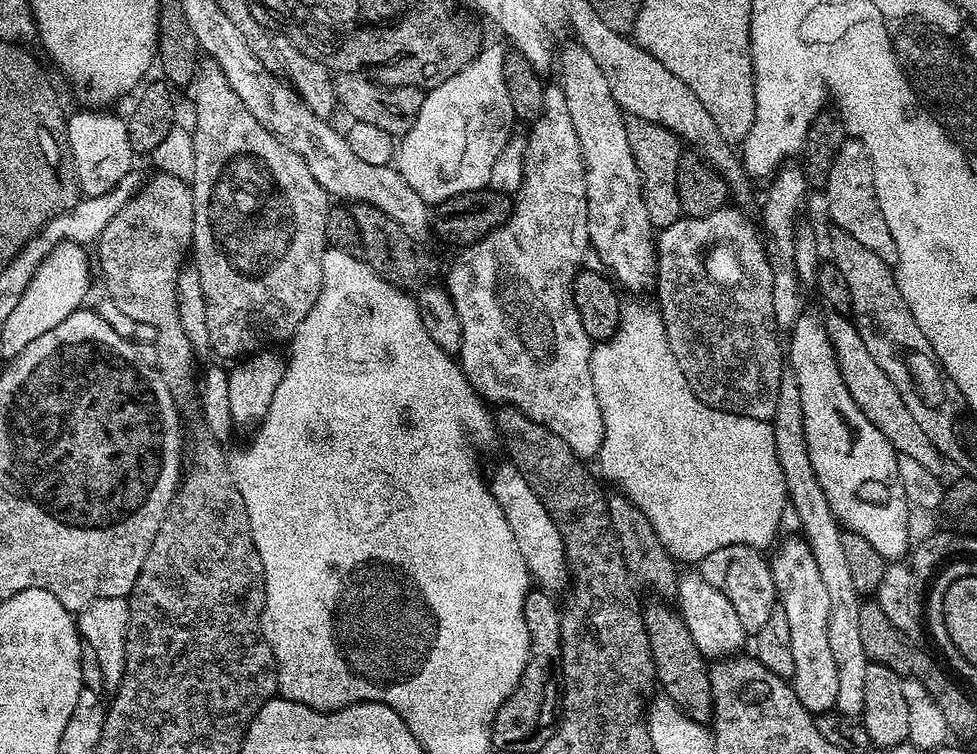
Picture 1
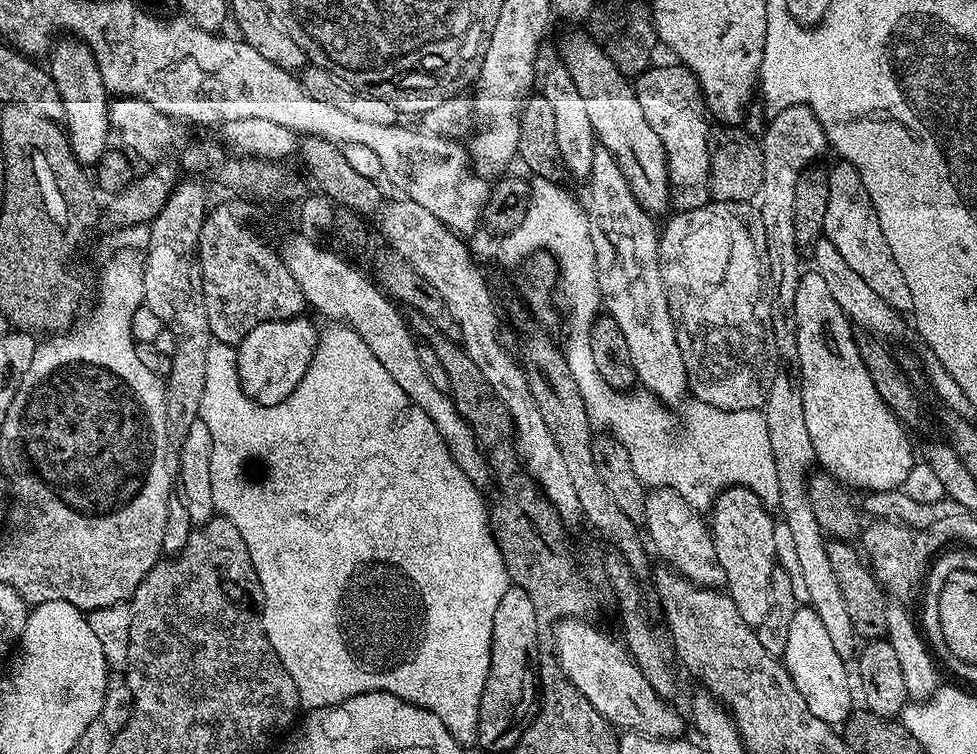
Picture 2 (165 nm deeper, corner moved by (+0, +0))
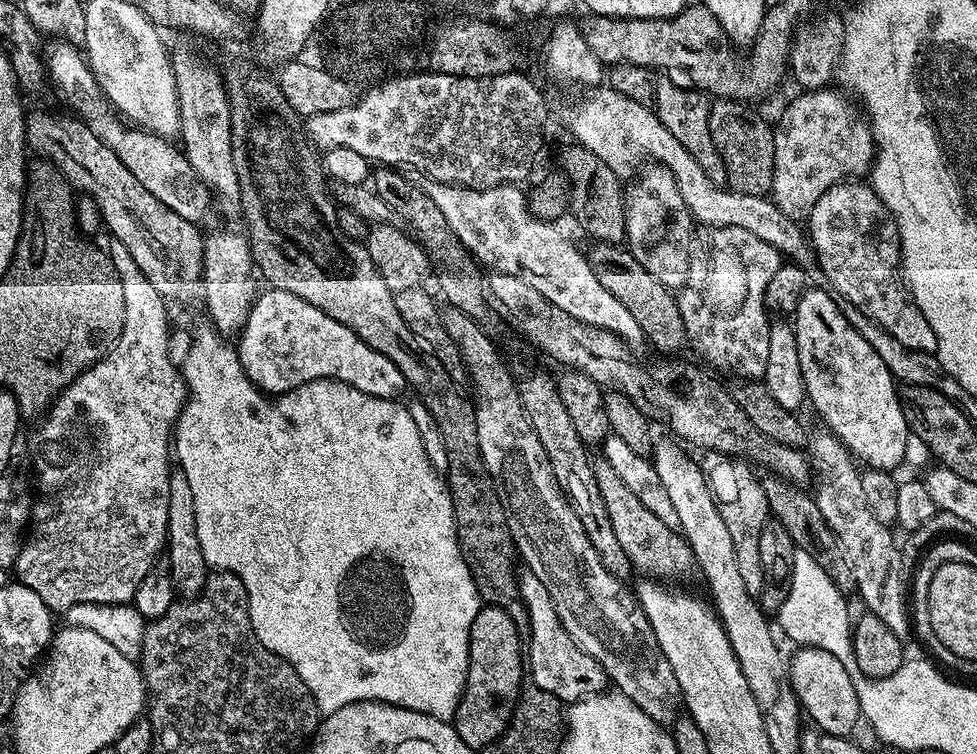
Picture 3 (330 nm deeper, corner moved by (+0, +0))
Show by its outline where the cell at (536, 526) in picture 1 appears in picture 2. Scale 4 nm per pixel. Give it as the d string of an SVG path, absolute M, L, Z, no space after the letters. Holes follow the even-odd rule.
M289 235L285 239L288 241L282 246L279 245L278 251L290 274L294 274L294 280L298 282L304 294L307 307L317 308L324 315L330 316L328 318L331 321L343 322L359 334L362 342L366 342L366 346L374 350L378 362L386 366L390 378L394 378L394 382L398 382L405 394L434 422L438 434L442 434L462 474L466 474L466 478L470 478L472 484L484 486L484 483L490 480L488 457L476 441L474 430L464 421L462 414L458 414L451 395L434 386L430 380L426 366L422 364L421 345L412 329L408 327L405 313L393 303L388 293L371 275L363 276L338 253L331 252L328 248L319 248L314 241L307 240L304 236L307 235Z

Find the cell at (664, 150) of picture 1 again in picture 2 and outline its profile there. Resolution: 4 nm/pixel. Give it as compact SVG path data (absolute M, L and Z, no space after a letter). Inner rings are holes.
M679 62L647 68L635 77L634 87L646 122L662 142L668 163L668 185L672 191L671 207L676 212L697 210L712 200L710 190L710 113L696 75Z

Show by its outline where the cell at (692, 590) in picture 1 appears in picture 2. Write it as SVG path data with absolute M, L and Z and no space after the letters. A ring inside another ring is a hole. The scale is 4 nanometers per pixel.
M653 488L645 495L645 500L646 514L644 515L643 527L648 528L648 532L646 531L647 539L654 552L654 547L656 547L657 554L664 559L661 561L667 567L676 569L690 582L700 584L704 588L723 589L726 582L726 570L722 570L722 562L718 562L718 553L714 550L712 534L705 517L692 508L690 502L686 502L686 498L682 498L682 494L678 494L672 488Z

